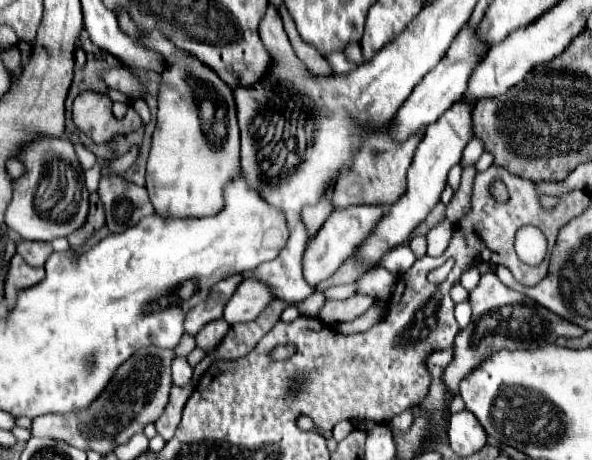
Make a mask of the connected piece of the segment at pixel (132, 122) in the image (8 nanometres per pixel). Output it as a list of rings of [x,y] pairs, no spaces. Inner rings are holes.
[[[86,90],[76,96],[72,106],[72,122],[96,144],[104,144],[118,134],[136,132],[142,126],[142,120],[134,110],[128,110],[124,118],[116,118],[110,110],[108,94],[96,90]]]

